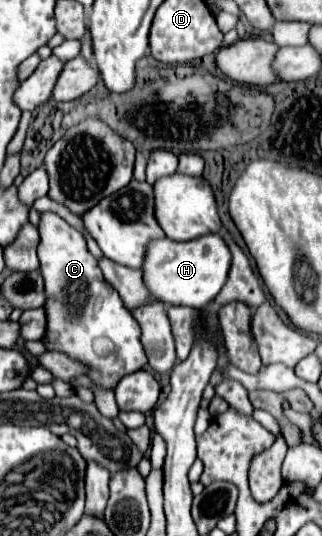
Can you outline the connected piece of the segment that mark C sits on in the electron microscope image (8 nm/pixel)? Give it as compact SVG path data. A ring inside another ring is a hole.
M44 212L40 218L40 272L46 284L48 330L44 344L48 350L64 352L90 366L90 378L102 388L114 388L122 376L142 370L146 354L140 344L140 326L124 308L118 292L104 280L96 258L88 252L80 232L60 216Z

